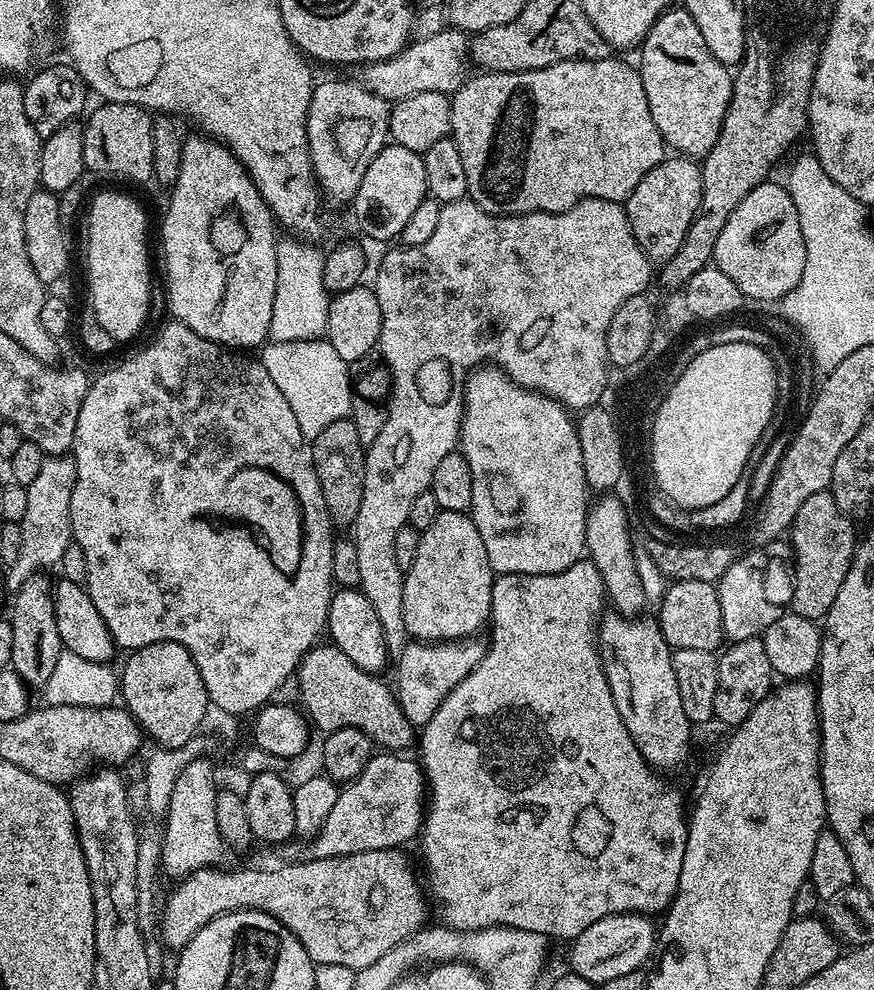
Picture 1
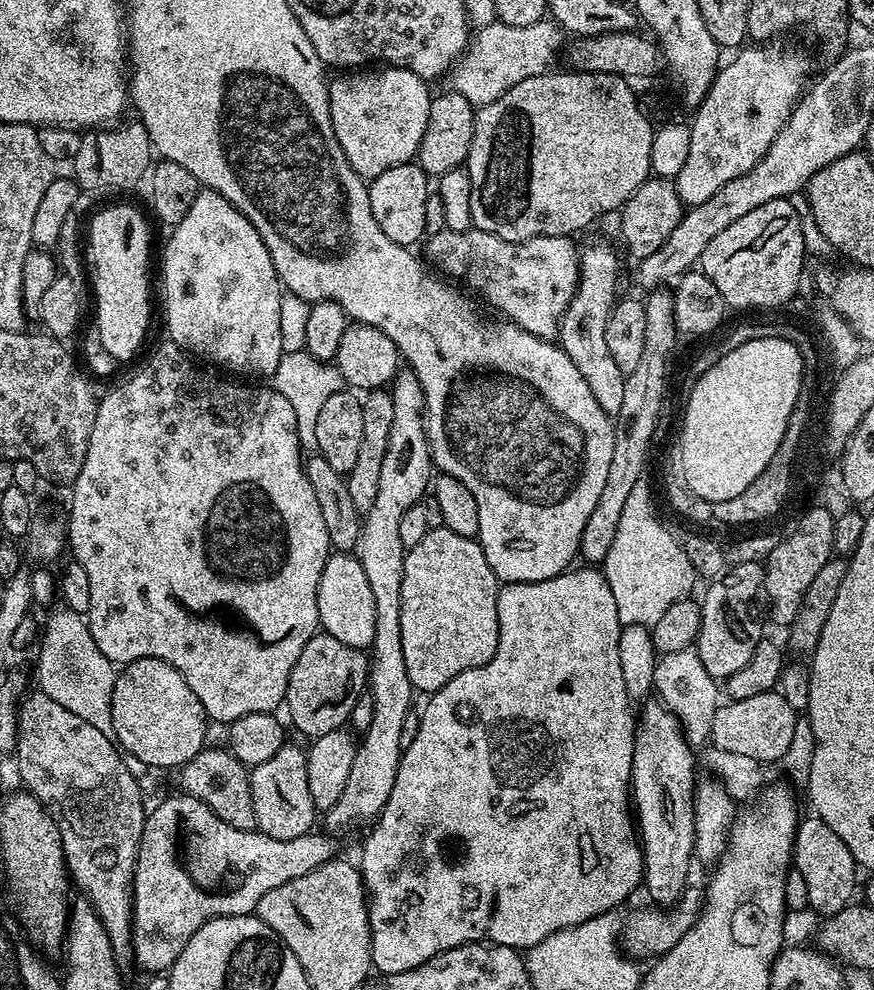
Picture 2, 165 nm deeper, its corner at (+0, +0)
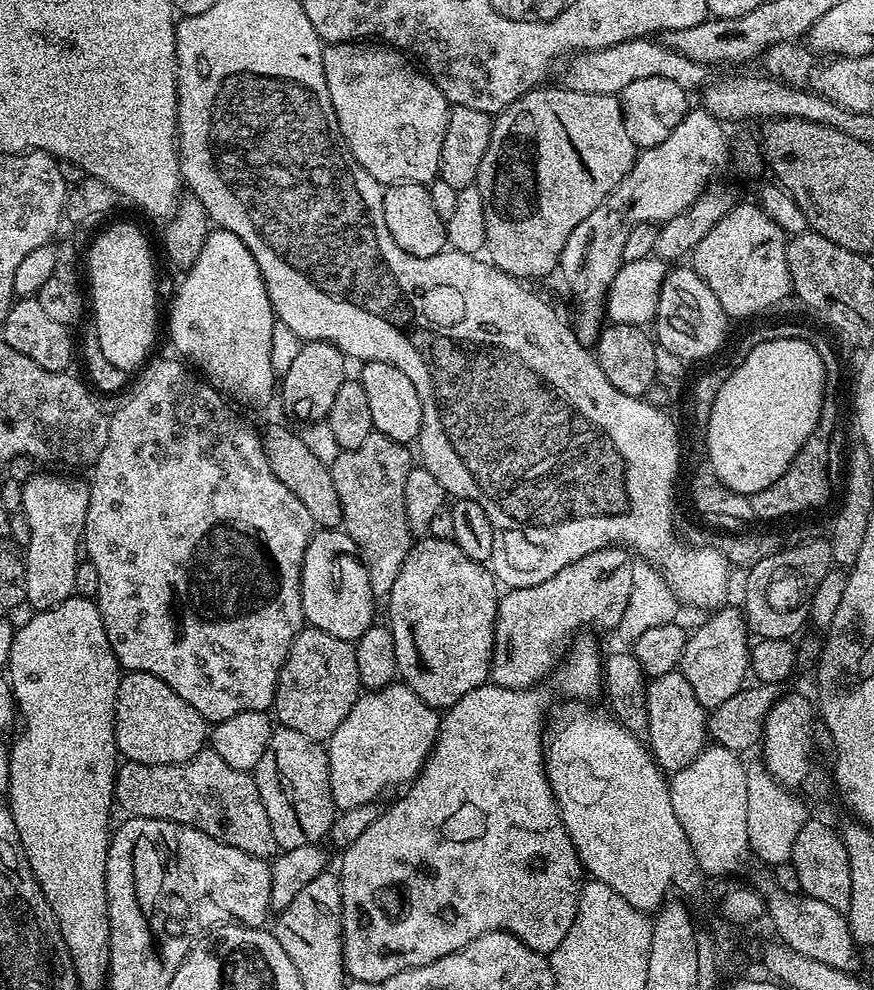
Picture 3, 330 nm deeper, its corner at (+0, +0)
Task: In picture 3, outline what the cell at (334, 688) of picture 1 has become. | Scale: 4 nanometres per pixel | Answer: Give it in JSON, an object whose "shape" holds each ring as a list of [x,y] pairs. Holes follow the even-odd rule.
{"shape":[[[311,626],[301,628],[294,638],[286,662],[278,674],[274,701],[275,719],[283,727],[298,730],[298,734],[306,734],[306,738],[326,742],[332,737],[334,730],[338,730],[338,726],[342,726],[342,718],[346,718],[346,714],[350,714],[354,702],[361,695],[355,647],[342,638],[334,638],[334,634],[326,634],[326,630],[318,630]]]}

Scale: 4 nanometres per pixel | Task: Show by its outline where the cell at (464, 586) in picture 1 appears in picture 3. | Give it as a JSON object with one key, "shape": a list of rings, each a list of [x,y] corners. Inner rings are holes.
{"shape":[[[420,538],[406,554],[406,562],[402,562],[402,570],[398,570],[398,578],[394,578],[394,586],[386,597],[386,623],[394,634],[394,658],[398,658],[399,679],[431,708],[452,708],[458,698],[466,698],[470,690],[481,688],[489,679],[498,603],[496,588],[498,581],[491,571],[474,562],[474,558],[466,558],[453,540]]]}

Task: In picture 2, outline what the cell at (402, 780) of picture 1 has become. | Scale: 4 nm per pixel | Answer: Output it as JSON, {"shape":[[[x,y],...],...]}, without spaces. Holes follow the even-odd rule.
{"shape":[[[179,795],[147,813],[138,846],[132,891],[132,954],[148,974],[167,973],[189,938],[208,920],[255,913],[262,894],[310,874],[337,855],[333,837],[323,831],[275,840],[238,830],[222,822],[204,801]]]}

